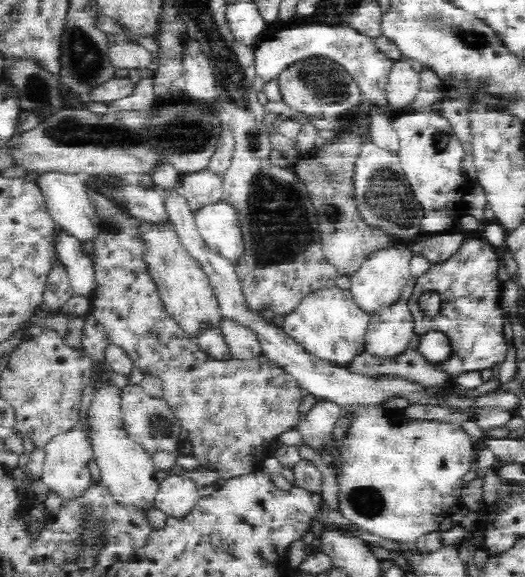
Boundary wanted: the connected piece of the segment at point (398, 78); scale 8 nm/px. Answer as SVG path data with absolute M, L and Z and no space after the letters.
M402 59L392 66L385 85L387 105L395 112L401 112L418 93L419 79L410 65L411 61Z

